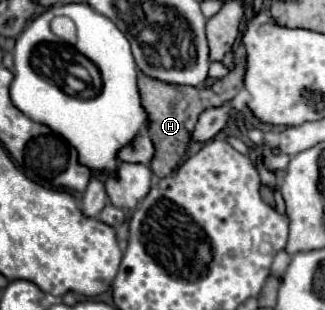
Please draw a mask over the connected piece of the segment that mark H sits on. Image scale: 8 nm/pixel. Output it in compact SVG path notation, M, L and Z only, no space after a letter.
M240 58L228 76L216 80L216 84L210 88L200 88L200 92L170 92L168 82L154 80L142 72L138 74L140 98L142 98L142 104L150 118L148 132L154 142L154 148L156 148L156 156L150 164L150 168L156 176L166 178L178 168L178 164L182 162L182 158L188 150L188 144L192 140L192 132L198 122L198 116L210 106L220 106L220 104L232 100L236 96L236 92L244 88L244 74L246 74L246 58Z

